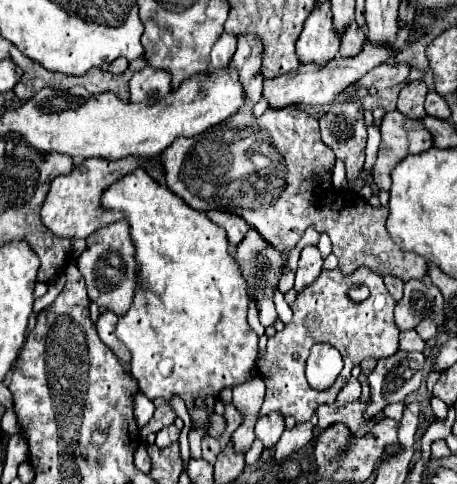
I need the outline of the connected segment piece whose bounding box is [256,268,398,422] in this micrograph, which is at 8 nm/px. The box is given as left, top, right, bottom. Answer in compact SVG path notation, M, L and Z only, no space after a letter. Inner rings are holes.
M338 268L322 272L310 286L298 292L294 304L290 304L294 316L290 324L284 326L282 332L276 332L268 338L264 356L260 362L256 362L258 372L266 384L266 398L260 410L260 416L266 416L270 412L282 412L284 416L294 416L296 422L310 420L310 416L316 412L316 408L328 400L336 400L338 392L350 378L350 370L360 364L364 358L388 358L398 352L396 348L396 336L398 328L394 322L394 300L388 296L388 290L384 288L382 276L374 274L368 268L358 268L352 276L344 276ZM354 284L366 284L370 288L370 298L356 304L348 298L348 288ZM316 342L330 342L342 358L344 368L336 382L326 388L324 392L314 390L308 384L305 376L306 360L310 354L310 348ZM292 352L298 352L300 358L294 360Z

